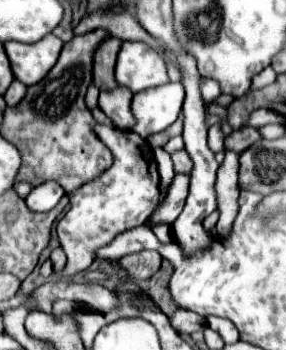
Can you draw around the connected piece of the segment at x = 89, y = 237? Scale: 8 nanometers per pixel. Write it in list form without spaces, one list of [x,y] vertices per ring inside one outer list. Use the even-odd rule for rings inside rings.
[[[96,125],[96,135],[100,137],[100,141],[106,141],[106,147],[114,155],[114,163],[102,175],[68,193],[70,211],[58,221],[56,227],[60,245],[68,257],[68,265],[62,271],[66,277],[86,271],[98,259],[96,251],[112,243],[116,235],[144,225],[156,209],[160,197],[160,177],[146,139],[128,129],[120,131],[106,125]]]

